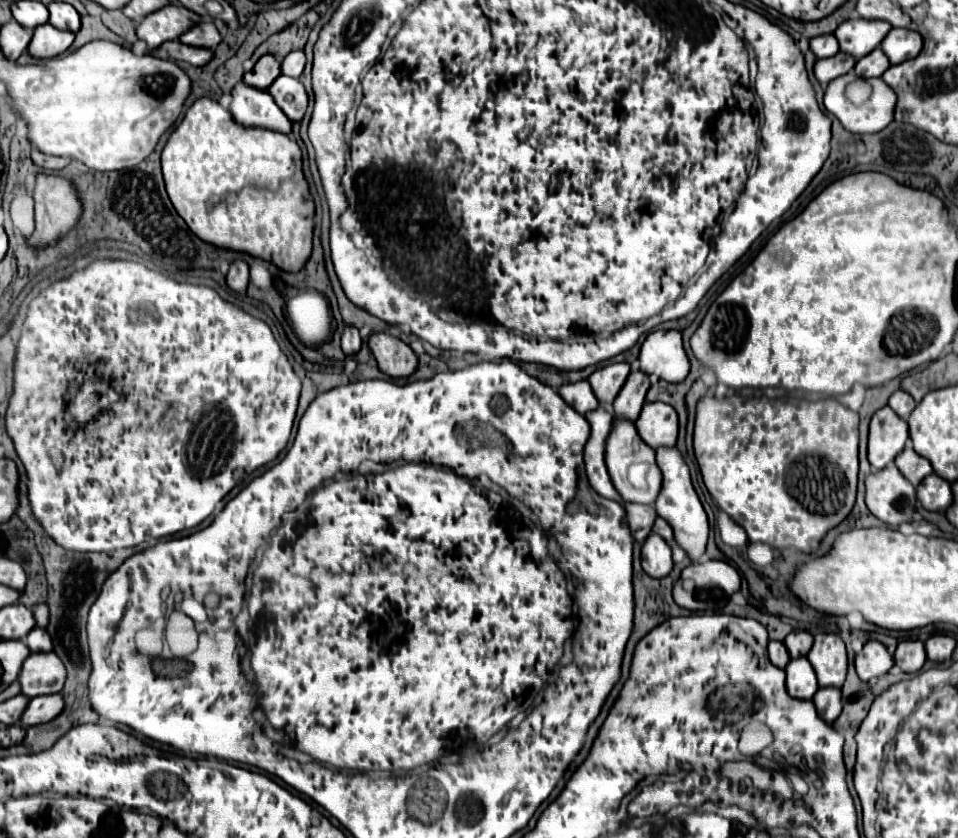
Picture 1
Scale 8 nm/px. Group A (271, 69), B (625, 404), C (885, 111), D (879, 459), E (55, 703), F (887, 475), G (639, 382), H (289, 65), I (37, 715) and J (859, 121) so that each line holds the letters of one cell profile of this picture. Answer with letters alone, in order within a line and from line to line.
A
B G
C J
D
E I
F
H

